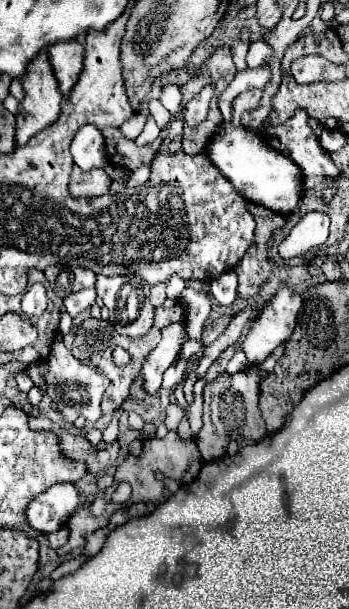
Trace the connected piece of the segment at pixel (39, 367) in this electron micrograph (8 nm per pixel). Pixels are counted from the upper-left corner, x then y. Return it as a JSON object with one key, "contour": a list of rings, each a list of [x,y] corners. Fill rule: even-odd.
{"contour":[[[47,362],[33,363],[28,367],[28,374],[37,386],[43,385],[44,375],[47,373],[48,366]]]}

